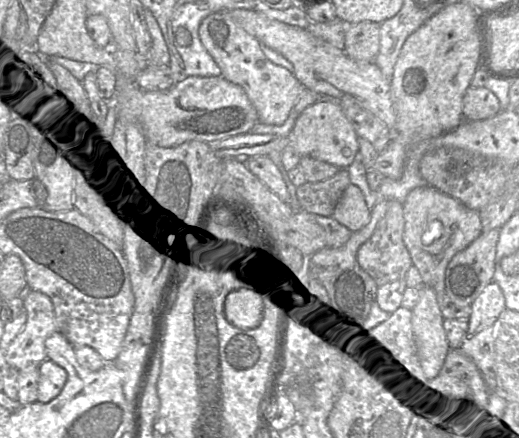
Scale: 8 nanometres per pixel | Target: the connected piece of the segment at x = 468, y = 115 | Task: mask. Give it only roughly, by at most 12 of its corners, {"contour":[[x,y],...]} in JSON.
{"contour":[[469,87],[463,119],[489,119],[501,111],[486,87]]}

